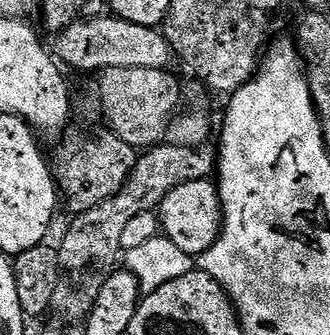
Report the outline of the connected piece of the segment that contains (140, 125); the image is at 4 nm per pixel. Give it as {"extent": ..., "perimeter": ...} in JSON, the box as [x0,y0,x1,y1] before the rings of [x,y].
{"extent":[98,68,179,150],"perimeter":[[[105,68],[98,73],[99,104],[103,107],[104,118],[107,119],[106,127],[136,150],[154,148],[167,135],[167,125],[173,119],[175,103],[179,100],[179,80],[169,73],[170,71],[162,68]]]}

